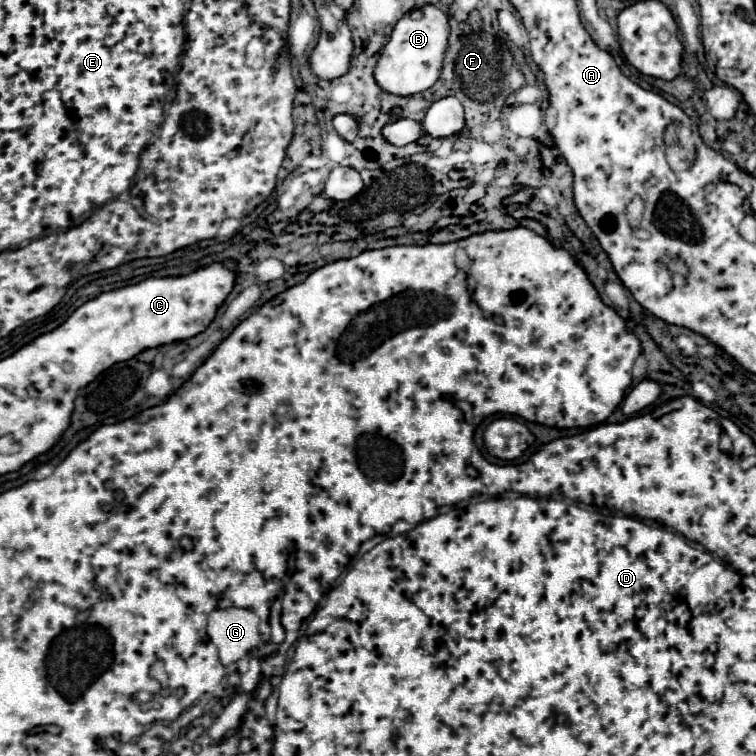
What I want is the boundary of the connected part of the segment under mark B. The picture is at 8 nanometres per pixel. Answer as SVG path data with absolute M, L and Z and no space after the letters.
M424 5L424 7L404 15L396 23L388 43L382 49L382 55L374 69L376 83L386 93L399 96L411 96L432 87L442 69L444 51L446 51L446 43L448 43L448 31L450 31L448 15L442 9L438 9L436 5Z

